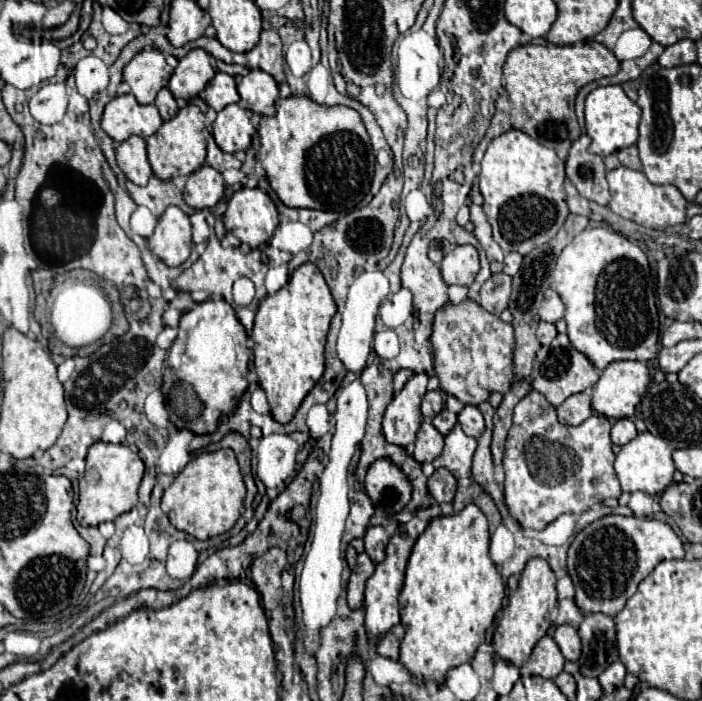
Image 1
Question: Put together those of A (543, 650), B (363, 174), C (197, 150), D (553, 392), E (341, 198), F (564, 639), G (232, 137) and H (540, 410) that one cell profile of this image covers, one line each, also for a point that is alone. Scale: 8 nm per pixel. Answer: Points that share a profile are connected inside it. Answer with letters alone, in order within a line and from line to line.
A
B E
C
D
F
G
H

